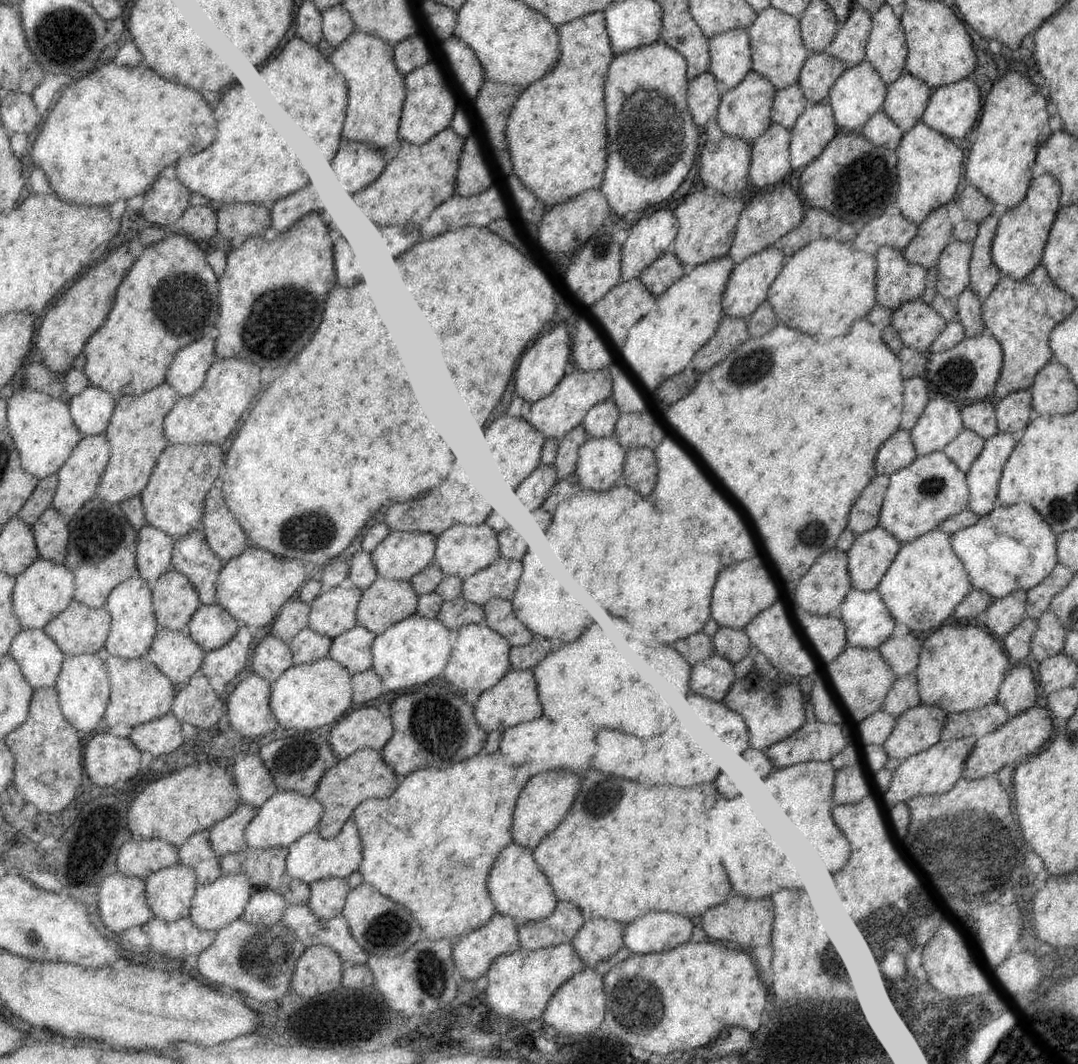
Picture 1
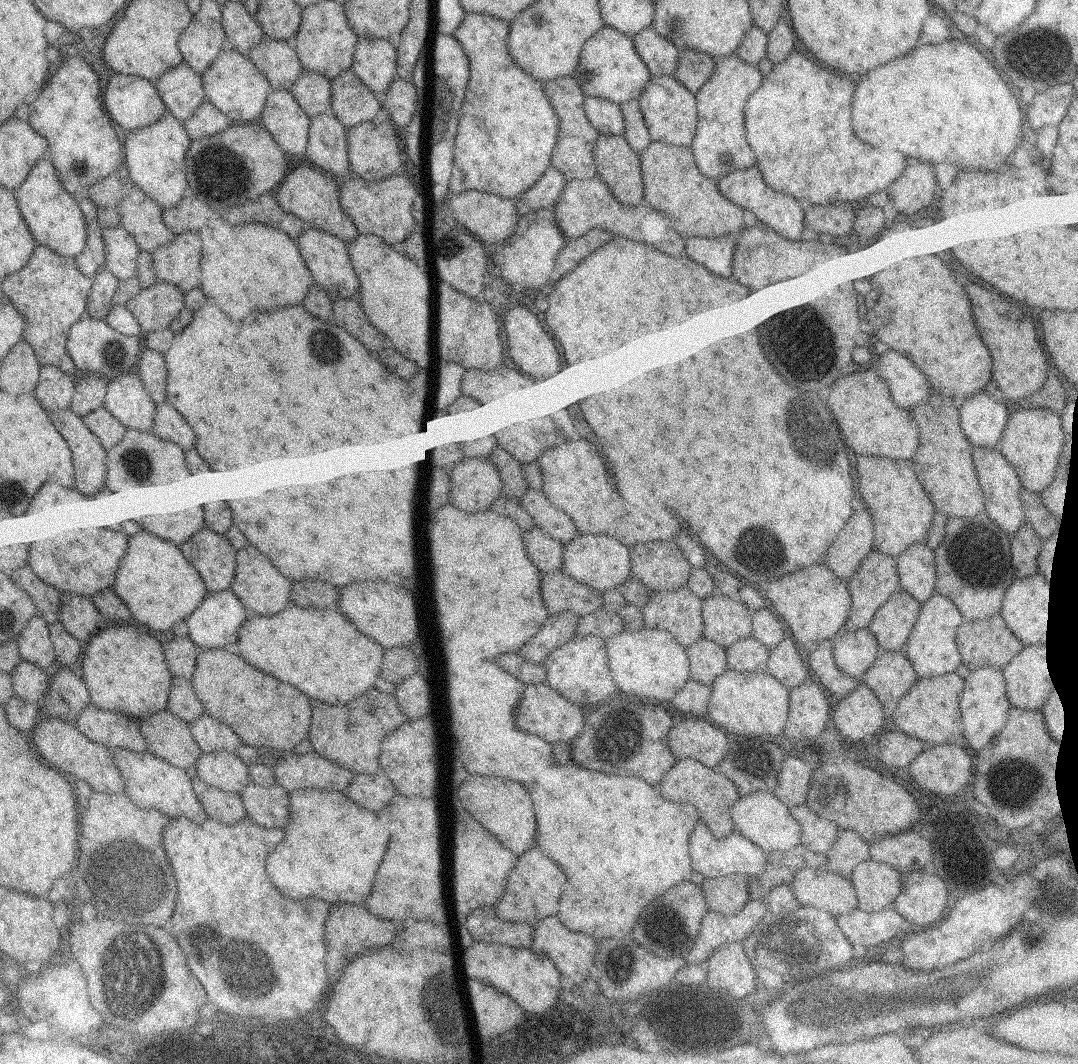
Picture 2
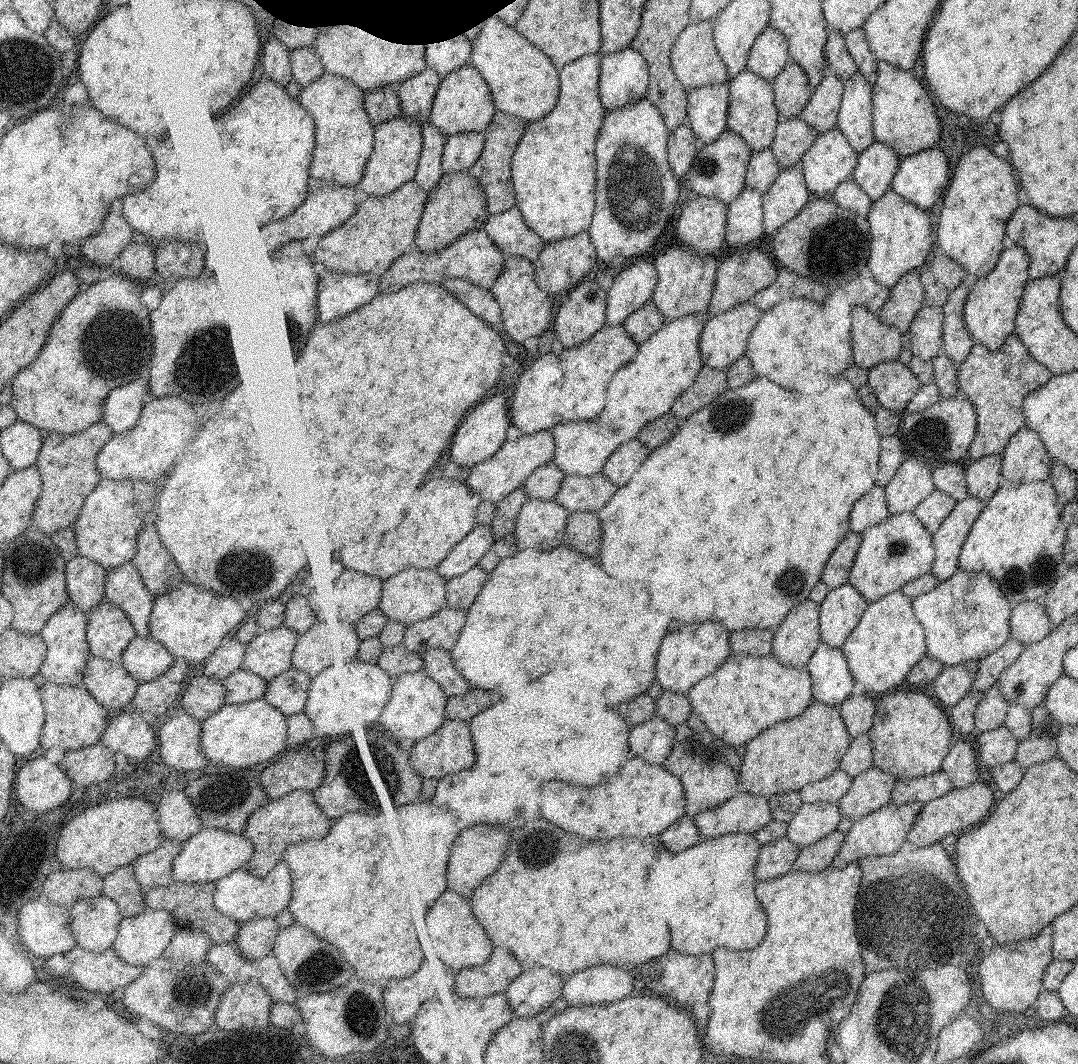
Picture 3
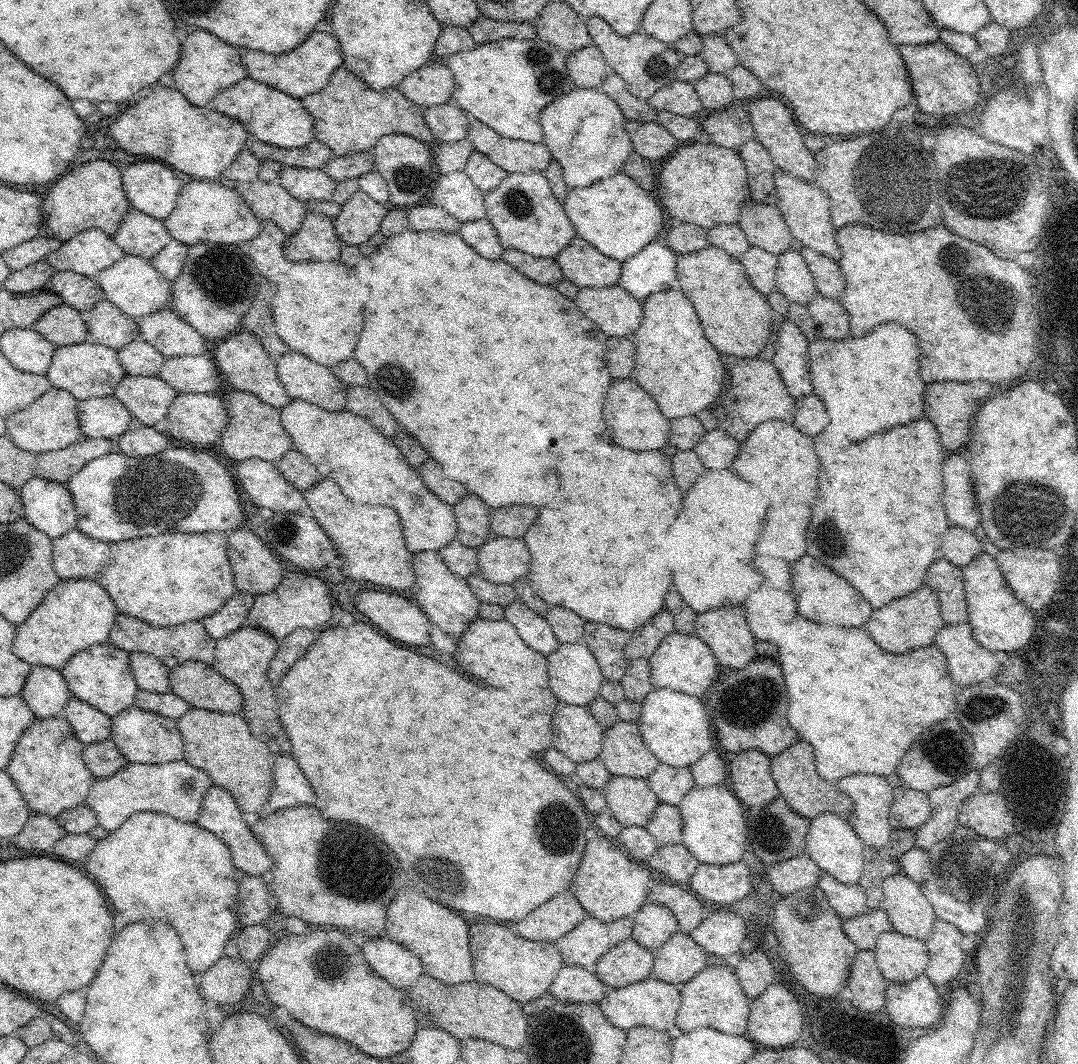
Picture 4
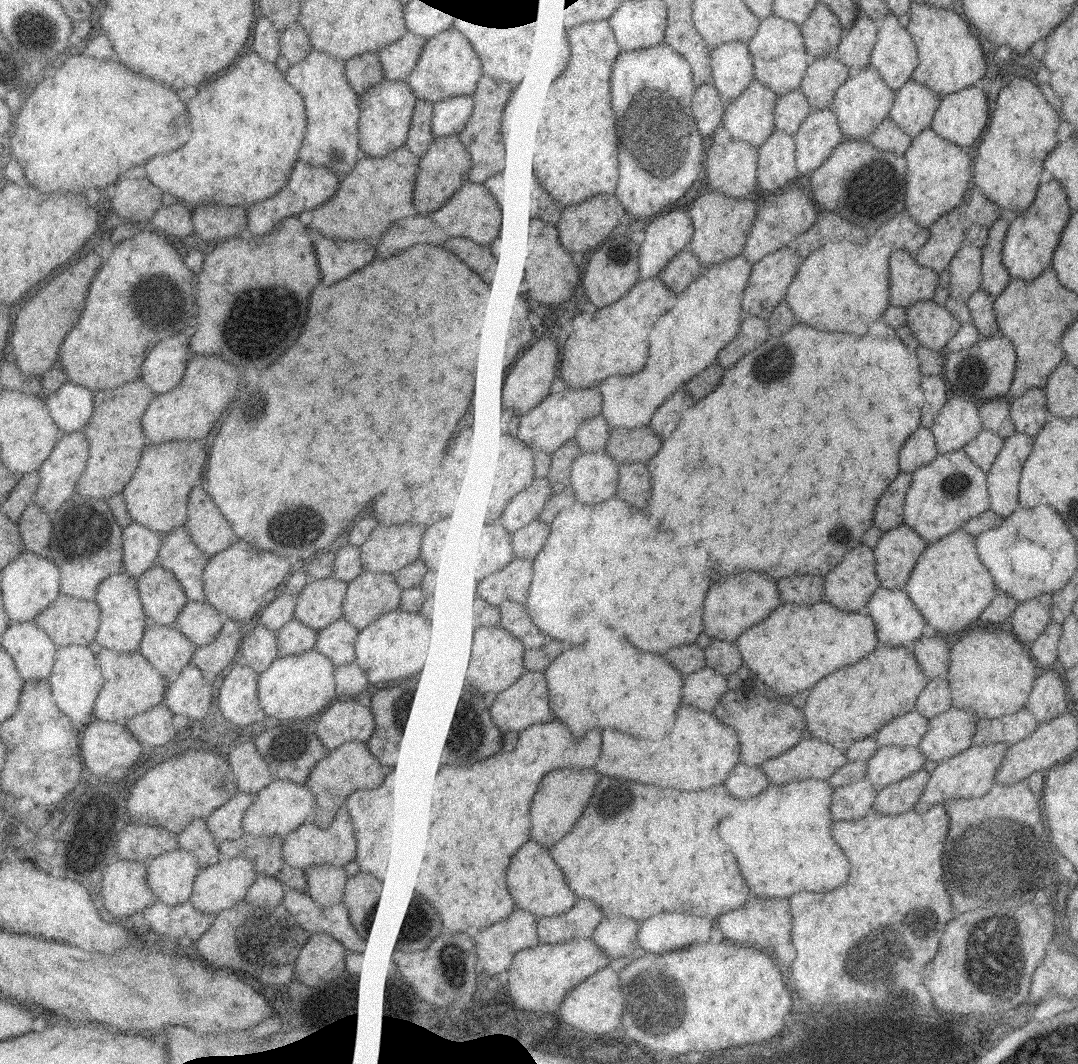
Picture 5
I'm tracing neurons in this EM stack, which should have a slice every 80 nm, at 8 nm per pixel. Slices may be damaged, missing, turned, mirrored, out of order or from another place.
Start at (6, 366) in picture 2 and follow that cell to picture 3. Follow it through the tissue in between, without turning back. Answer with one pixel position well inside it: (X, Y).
(1025, 459)

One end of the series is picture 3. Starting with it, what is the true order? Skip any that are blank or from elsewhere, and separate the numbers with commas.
3, 1, 5, 4, 2

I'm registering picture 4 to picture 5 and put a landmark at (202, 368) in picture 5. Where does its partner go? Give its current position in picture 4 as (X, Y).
(395, 921)

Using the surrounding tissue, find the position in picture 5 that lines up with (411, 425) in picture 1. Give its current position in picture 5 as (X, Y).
(403, 420)

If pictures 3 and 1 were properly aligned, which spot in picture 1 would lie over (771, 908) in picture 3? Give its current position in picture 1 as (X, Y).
(849, 836)

